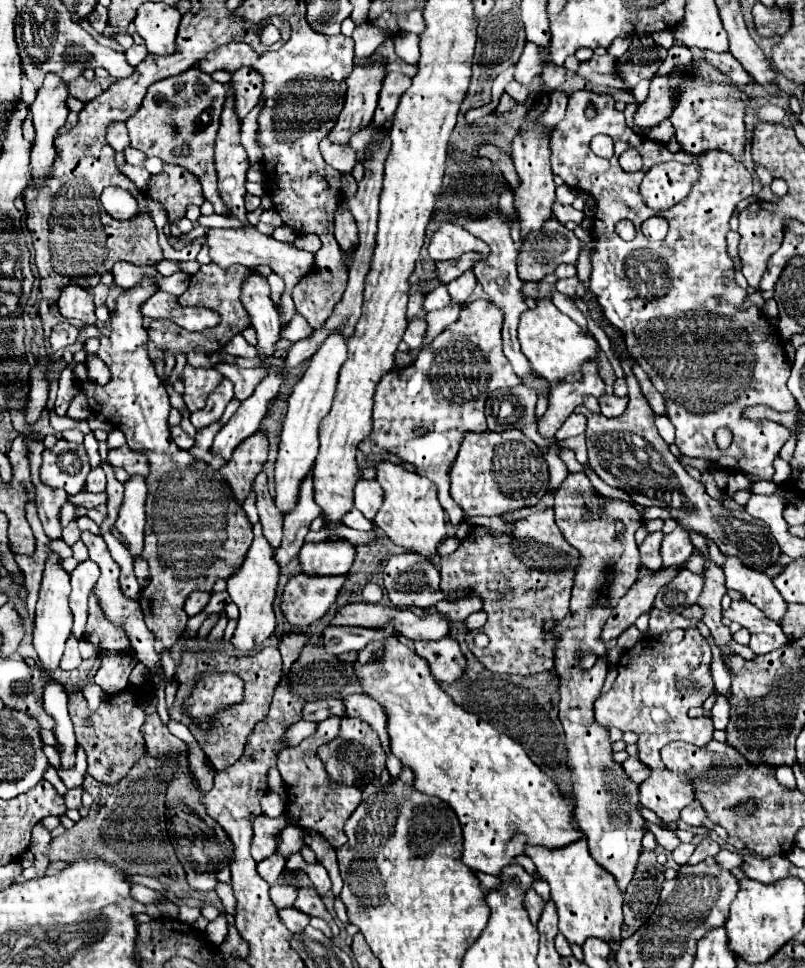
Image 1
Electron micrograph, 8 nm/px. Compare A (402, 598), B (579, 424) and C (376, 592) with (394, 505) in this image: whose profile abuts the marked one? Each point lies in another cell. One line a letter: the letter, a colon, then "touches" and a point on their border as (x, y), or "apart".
A: touches (422, 554)
B: apart
C: apart

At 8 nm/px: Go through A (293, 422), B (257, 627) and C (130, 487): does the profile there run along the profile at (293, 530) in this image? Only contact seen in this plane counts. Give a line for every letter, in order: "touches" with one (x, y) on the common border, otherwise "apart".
A: touches (299, 496)
B: touches (274, 559)
C: apart

